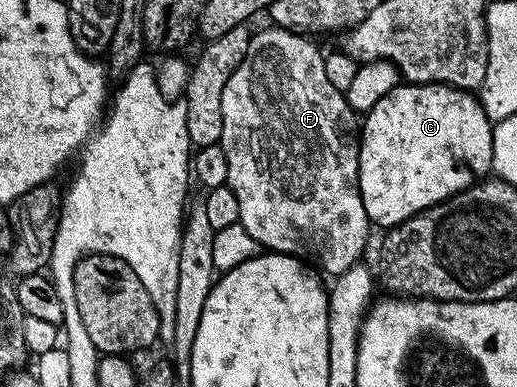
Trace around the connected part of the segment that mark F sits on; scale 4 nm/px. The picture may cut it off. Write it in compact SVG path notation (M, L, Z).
M265 26L259 32L255 31L248 42L248 54L244 54L244 62L236 66L232 78L228 78L228 86L224 86L224 94L220 98L220 111L224 113L224 130L221 146L227 155L228 176L226 183L230 185L232 194L236 194L236 202L240 202L240 218L238 223L248 230L248 234L263 249L271 252L282 252L286 256L296 256L299 260L309 262L315 269L323 273L331 272L331 277L337 278L347 272L354 264L363 259L362 251L370 240L372 225L364 210L364 202L358 185L358 146L360 143L360 120L350 109L350 103L345 95L328 82L328 74L324 71L326 57L323 49L313 44L313 39L289 28Z

